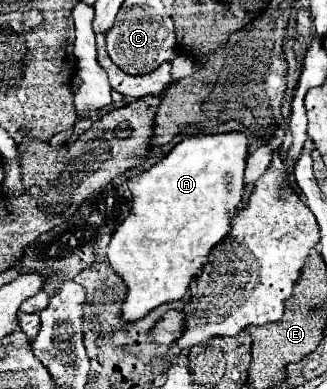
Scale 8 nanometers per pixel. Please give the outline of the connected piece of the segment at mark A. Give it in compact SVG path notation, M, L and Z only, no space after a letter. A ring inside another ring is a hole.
M225 133L225 135L197 135L181 141L161 163L145 173L127 181L131 185L131 215L119 225L109 247L107 261L111 269L127 285L127 295L121 305L121 319L133 323L143 319L149 311L165 303L175 303L183 299L189 283L199 275L201 267L207 263L209 251L221 241L231 227L231 219L241 209L243 199L243 171L247 161L247 137L245 133Z

